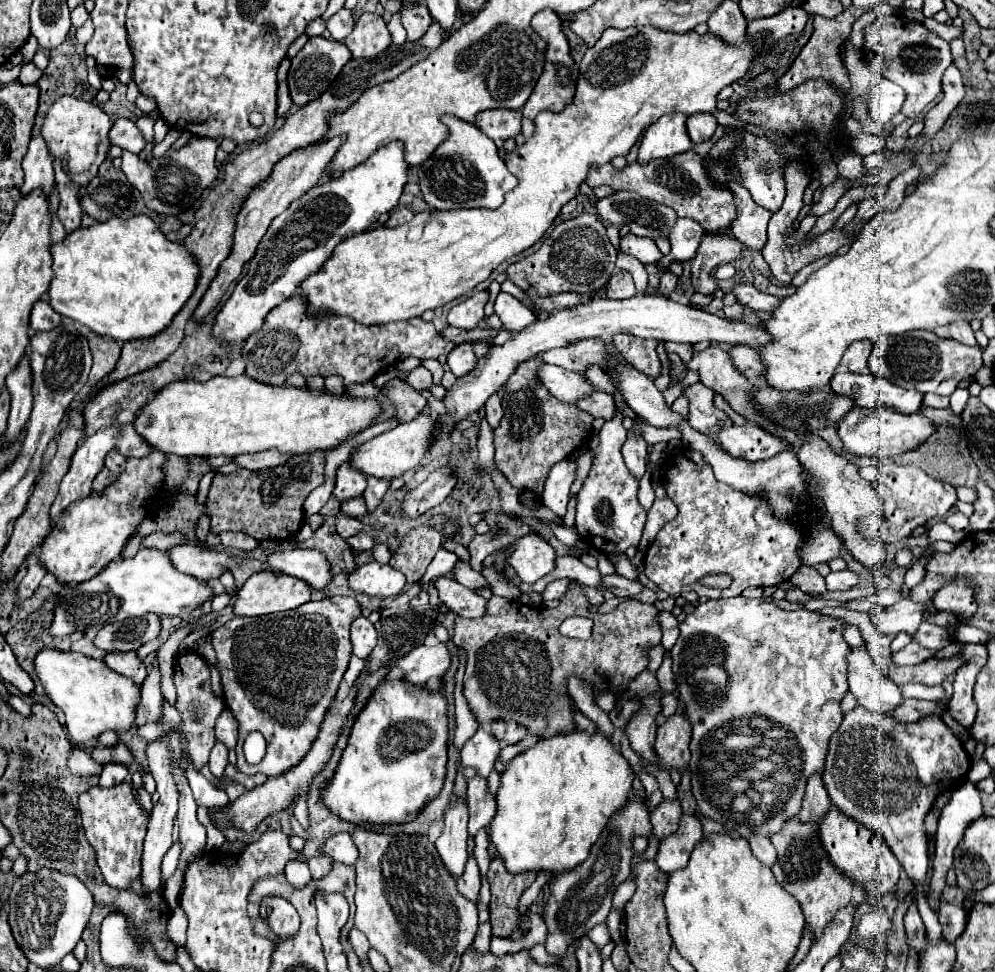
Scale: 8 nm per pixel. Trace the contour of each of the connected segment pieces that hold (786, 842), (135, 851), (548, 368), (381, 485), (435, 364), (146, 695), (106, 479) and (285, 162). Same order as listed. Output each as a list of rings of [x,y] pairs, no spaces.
[[[794,817],[782,827],[782,831],[774,833],[770,839],[778,851],[778,861],[774,863],[772,873],[776,879],[784,879],[782,887],[800,901],[806,925],[814,933],[814,941],[820,939],[826,925],[836,917],[836,911],[848,905],[860,907],[866,901],[864,889],[854,887],[854,883],[848,877],[844,879],[844,875],[828,861],[818,837],[816,823],[800,823],[798,817]]]
[[[126,781],[110,789],[94,785],[80,795],[78,807],[82,813],[86,839],[96,851],[96,859],[106,883],[112,887],[130,887],[130,881],[140,875],[142,843],[144,843],[146,823],[148,823],[146,815],[136,803],[134,787]]]
[[[542,363],[536,375],[540,383],[544,383],[544,387],[560,401],[574,403],[578,397],[584,397],[592,391],[592,387],[578,373],[564,371],[564,367]]]
[[[368,479],[368,487],[364,491],[368,511],[372,511],[380,503],[380,499],[388,491],[388,487],[390,487],[390,479]]]
[[[427,359],[422,365],[426,367],[432,374],[434,383],[439,385],[444,374],[444,369],[437,359]]]
[[[152,661],[152,671],[142,683],[142,701],[136,709],[136,725],[144,725],[148,721],[160,721],[162,715],[162,691],[160,691],[160,673],[156,661]]]
[[[110,451],[106,455],[106,465],[104,469],[96,475],[94,479],[94,491],[102,491],[104,487],[108,487],[110,483],[114,483],[118,479],[118,475],[124,471],[124,463],[126,463],[126,457],[120,455],[120,451]]]
[[[338,135],[338,137],[332,137],[332,139],[320,139],[316,143],[310,143],[310,145],[302,147],[302,149],[292,151],[290,155],[286,155],[284,159],[280,159],[280,163],[276,163],[274,171],[268,175],[268,179],[256,191],[250,193],[248,203],[244,203],[244,209],[236,217],[236,231],[234,231],[232,253],[220,265],[218,275],[214,277],[214,281],[208,287],[206,295],[202,297],[202,301],[200,301],[200,305],[198,305],[198,309],[196,309],[196,313],[194,313],[192,319],[200,321],[204,315],[208,315],[220,303],[220,299],[226,293],[228,285],[242,273],[244,263],[248,263],[254,257],[256,247],[258,247],[260,239],[266,233],[266,227],[276,219],[276,215],[280,215],[282,211],[286,211],[286,207],[292,201],[300,199],[304,193],[308,193],[314,185],[318,185],[322,181],[324,171],[326,171],[328,163],[332,161],[332,155],[336,155],[336,151],[340,149],[340,143],[344,143],[344,135]]]

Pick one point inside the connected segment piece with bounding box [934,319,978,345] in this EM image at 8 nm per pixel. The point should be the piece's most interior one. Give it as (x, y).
(961, 331)

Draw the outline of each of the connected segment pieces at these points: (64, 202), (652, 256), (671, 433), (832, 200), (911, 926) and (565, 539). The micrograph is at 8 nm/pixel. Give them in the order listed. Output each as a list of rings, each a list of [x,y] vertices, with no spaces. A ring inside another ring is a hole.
[[[60,161],[54,163],[54,171],[56,171],[56,189],[60,193],[58,219],[64,223],[66,231],[70,233],[70,231],[80,227],[80,219],[82,219],[82,207],[80,207],[80,201],[78,201],[78,189],[76,189],[76,185],[72,185],[68,175],[62,171]]]
[[[628,233],[626,237],[620,239],[620,249],[624,253],[636,257],[644,265],[652,265],[652,263],[658,263],[662,259],[662,253],[652,239],[640,239],[632,233]]]
[[[638,425],[638,433],[644,437],[644,441],[648,443],[648,447],[652,447],[652,445],[656,445],[656,443],[660,443],[660,441],[672,441],[672,439],[676,439],[676,437],[680,437],[680,433],[678,433],[678,429],[656,429],[656,427],[652,427],[652,425]]]
[[[838,175],[836,177],[836,181],[830,185],[830,187],[826,187],[824,189],[824,195],[822,195],[822,199],[812,207],[812,211],[810,213],[814,213],[814,215],[824,215],[824,213],[828,213],[830,209],[834,209],[834,205],[838,203],[838,199],[844,195],[848,191],[848,187],[844,187],[844,177],[842,175]]]
[[[916,903],[910,905],[910,909],[907,910],[904,925],[906,925],[906,933],[908,933],[908,945],[912,945],[920,953],[924,949],[926,927],[922,923]]]
[[[552,523],[550,525],[550,528],[556,538],[568,547],[572,547],[580,539],[580,536],[575,526],[557,526]]]

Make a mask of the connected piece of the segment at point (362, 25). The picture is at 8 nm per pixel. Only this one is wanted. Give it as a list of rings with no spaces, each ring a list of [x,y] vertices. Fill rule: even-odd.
[[[362,13],[354,31],[344,39],[354,59],[372,59],[390,45],[390,31],[376,13]]]

